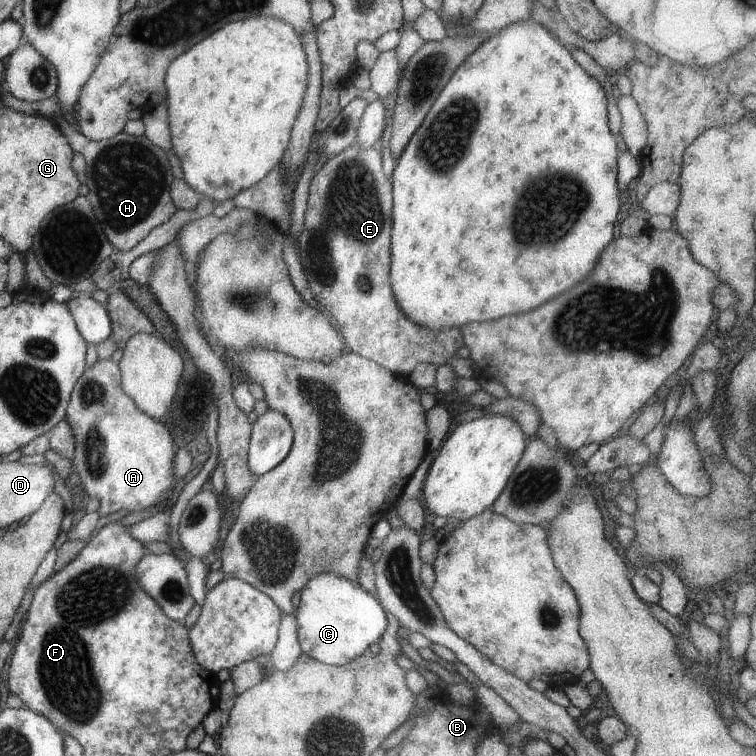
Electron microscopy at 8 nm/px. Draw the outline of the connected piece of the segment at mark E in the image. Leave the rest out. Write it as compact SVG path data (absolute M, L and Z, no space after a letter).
M356 142L342 152L328 158L313 176L309 186L304 229L297 238L314 298L322 309L336 318L336 325L347 340L349 352L372 359L395 375L408 377L418 363L430 363L438 368L446 365L464 345L459 329L429 329L412 322L399 308L391 287L391 232L393 184L382 170L382 152L379 146L362 148Z

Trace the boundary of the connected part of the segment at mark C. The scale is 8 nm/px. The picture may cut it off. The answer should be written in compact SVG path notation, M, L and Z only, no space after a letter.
M336 573L312 577L302 587L296 618L303 653L332 666L346 664L362 655L372 643L378 642L388 626L387 612L382 604L360 584Z

